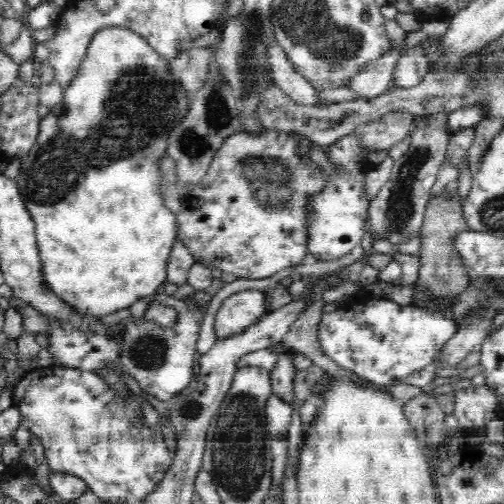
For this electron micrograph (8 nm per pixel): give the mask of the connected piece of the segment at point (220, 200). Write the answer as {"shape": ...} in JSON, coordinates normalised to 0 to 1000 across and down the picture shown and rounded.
{"shape":[[[526,254],[520,264],[510,268],[478,258],[444,278],[437,298],[421,313],[421,325],[417,325],[405,353],[391,369],[375,371],[375,377],[369,379],[367,409],[357,425],[349,427],[351,472],[379,500],[387,520],[411,528],[421,538],[460,540],[470,552],[500,552],[500,556],[532,552],[569,528],[599,522],[599,512],[611,504],[611,456],[603,456],[603,409],[611,409],[611,393],[619,393],[619,385],[635,385],[637,379],[643,379],[643,345],[635,345],[635,331],[615,315],[611,306],[599,308],[591,302],[597,282],[599,276],[583,264]]]}

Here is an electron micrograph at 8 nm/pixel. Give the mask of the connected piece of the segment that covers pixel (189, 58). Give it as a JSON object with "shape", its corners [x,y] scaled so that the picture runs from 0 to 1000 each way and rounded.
{"shape":[[[377,95],[357,103],[333,131],[345,159],[365,173],[369,185],[385,187],[405,171],[407,151],[413,147],[413,127],[421,123],[423,95]]]}

